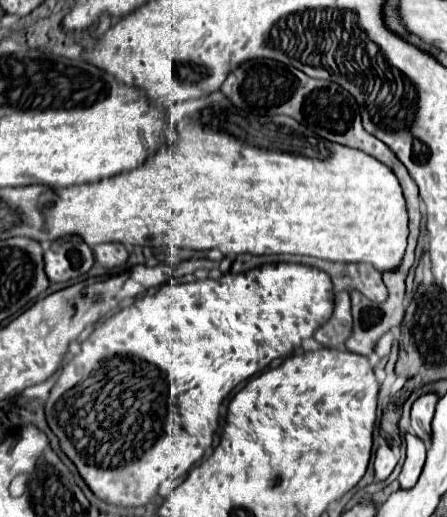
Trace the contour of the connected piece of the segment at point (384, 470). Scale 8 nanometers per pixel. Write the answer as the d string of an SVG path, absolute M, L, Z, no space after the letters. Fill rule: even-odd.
M387 443L379 445L377 453L375 453L375 479L383 481L391 475L391 471L395 469L395 465L400 460L400 448L391 447Z

